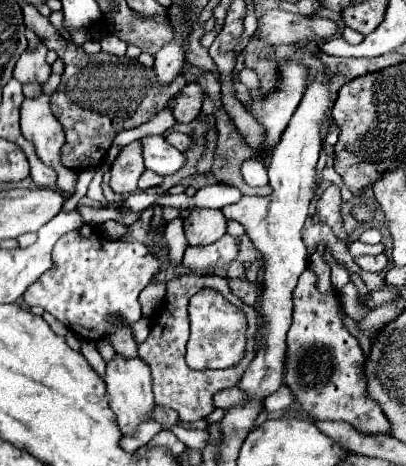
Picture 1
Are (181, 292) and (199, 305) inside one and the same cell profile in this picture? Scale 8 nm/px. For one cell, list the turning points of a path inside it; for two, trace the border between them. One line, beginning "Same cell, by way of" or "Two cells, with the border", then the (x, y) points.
Two cells, with the border (227, 299), (219, 291), (212, 288), (200, 291), (190, 299), (188, 311), (191, 333), (187, 342), (186, 358)

